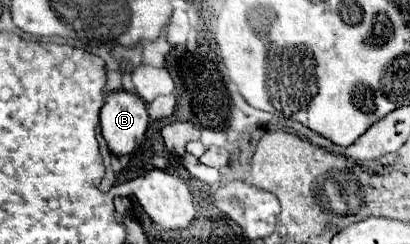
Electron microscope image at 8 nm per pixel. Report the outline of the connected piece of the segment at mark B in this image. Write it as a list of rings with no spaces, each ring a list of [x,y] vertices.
[[[125,89],[105,95],[101,107],[101,131],[111,153],[133,153],[143,143],[147,125],[147,103],[139,95]]]

